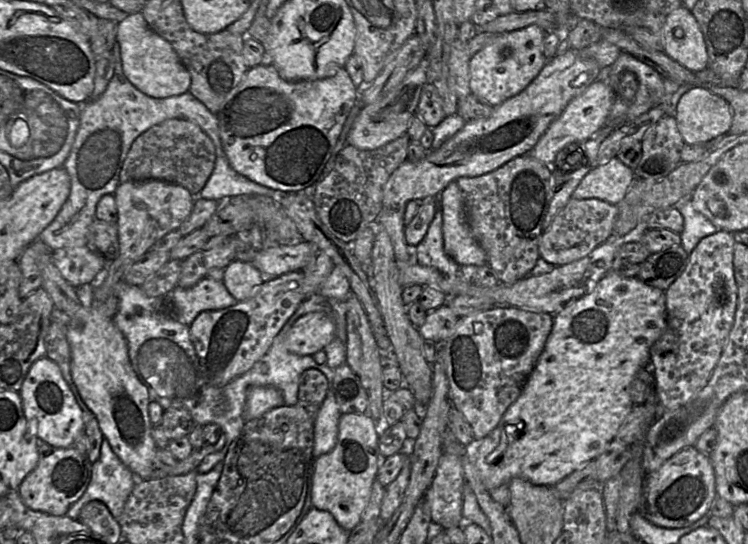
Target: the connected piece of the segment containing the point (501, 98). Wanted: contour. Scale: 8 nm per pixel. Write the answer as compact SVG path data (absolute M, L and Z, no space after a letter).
M533 24L493 36L493 39L469 60L470 92L494 108L523 91L548 62L542 51L546 33Z

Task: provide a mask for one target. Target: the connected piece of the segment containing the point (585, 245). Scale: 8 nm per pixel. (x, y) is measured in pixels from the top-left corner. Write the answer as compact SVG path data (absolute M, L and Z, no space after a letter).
M571 197L556 214L549 228L542 233L538 244L539 257L554 266L566 265L584 258L613 235L617 215L617 205L599 199Z

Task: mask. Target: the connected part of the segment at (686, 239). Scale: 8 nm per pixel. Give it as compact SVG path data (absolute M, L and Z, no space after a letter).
M690 199L683 200L675 208L684 218L681 245L689 255L701 239L719 231L707 217L694 209Z

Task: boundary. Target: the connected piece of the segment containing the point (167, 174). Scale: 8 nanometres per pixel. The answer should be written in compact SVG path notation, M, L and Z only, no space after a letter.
M169 119L134 140L120 170L119 184L159 180L182 186L195 197L208 182L215 162L215 147L199 126L184 119Z

